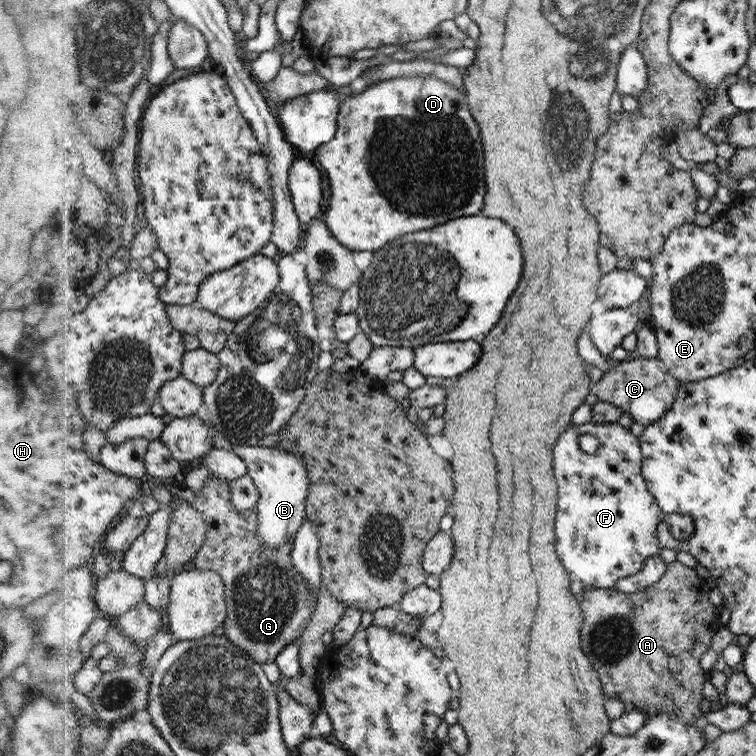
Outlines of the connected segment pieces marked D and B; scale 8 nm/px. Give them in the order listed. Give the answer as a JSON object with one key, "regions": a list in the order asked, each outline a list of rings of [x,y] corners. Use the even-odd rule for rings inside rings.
{"regions":[[[[434,76],[385,79],[372,82],[360,94],[343,97],[334,139],[320,146],[315,153],[325,173],[328,190],[332,190],[322,220],[348,249],[376,253],[378,248],[398,236],[476,214],[482,208],[486,194],[485,153],[476,124],[465,92]]],[[[236,445],[235,450],[250,467],[249,474],[253,476],[262,498],[257,506],[260,514],[260,538],[266,548],[282,548],[296,541],[300,528],[307,520],[308,491],[311,488],[308,480],[308,464],[304,458],[286,452],[282,448]]]]}

